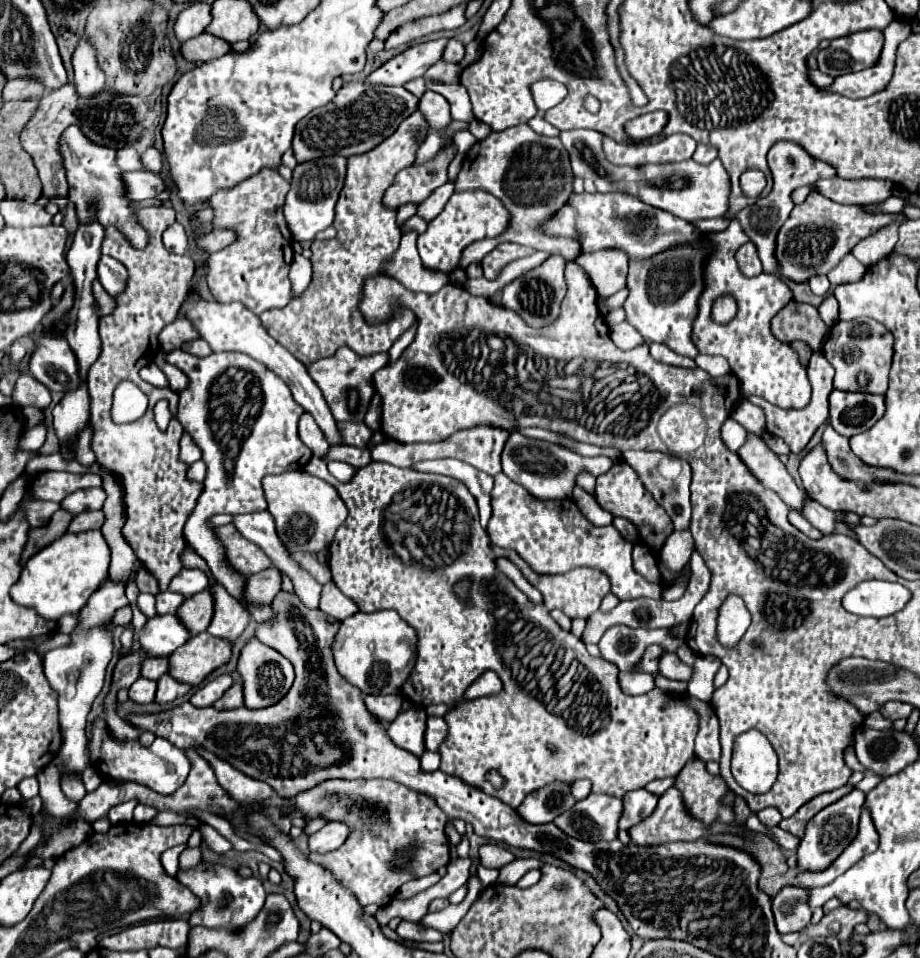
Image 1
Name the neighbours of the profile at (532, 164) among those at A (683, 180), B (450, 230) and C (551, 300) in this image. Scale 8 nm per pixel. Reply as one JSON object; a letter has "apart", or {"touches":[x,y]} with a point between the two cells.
{"A":{"touches":[568,156]},"B":{"touches":[486,237]},"C":{"touches":[561,255]}}

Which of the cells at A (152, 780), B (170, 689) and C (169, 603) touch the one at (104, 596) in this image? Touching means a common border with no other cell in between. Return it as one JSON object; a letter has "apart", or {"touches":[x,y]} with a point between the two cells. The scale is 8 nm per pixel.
{"A":{"touches":[88,751]},"B":"apart","C":"apart"}

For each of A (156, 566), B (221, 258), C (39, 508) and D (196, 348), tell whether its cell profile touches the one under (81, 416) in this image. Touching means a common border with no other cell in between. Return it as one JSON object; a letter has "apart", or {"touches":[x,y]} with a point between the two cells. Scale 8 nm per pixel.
{"A":{"touches":[89,401]},"B":"apart","C":"apart","D":"apart"}

